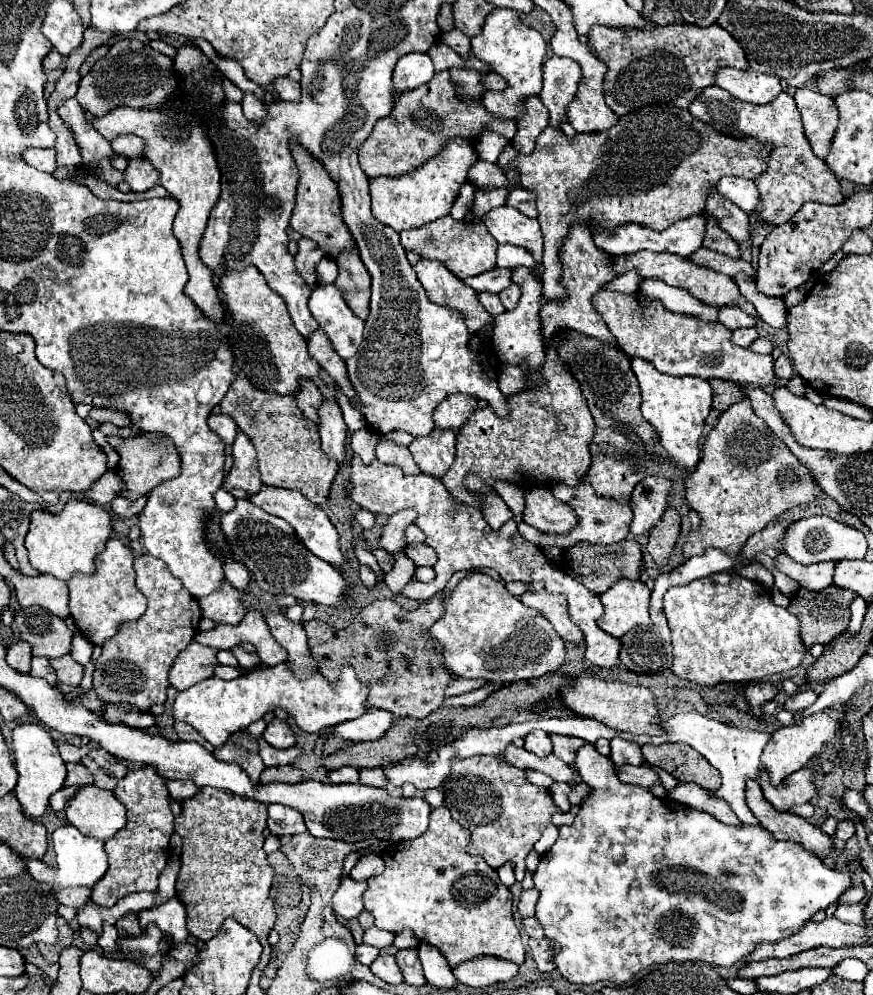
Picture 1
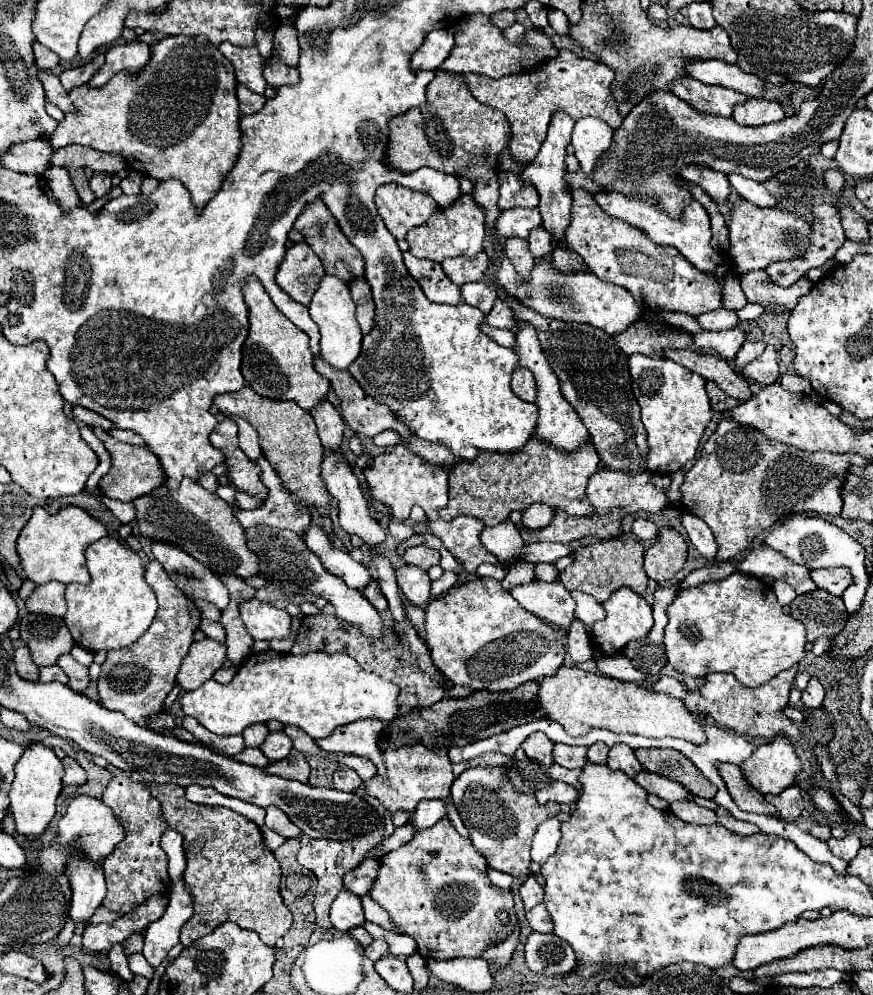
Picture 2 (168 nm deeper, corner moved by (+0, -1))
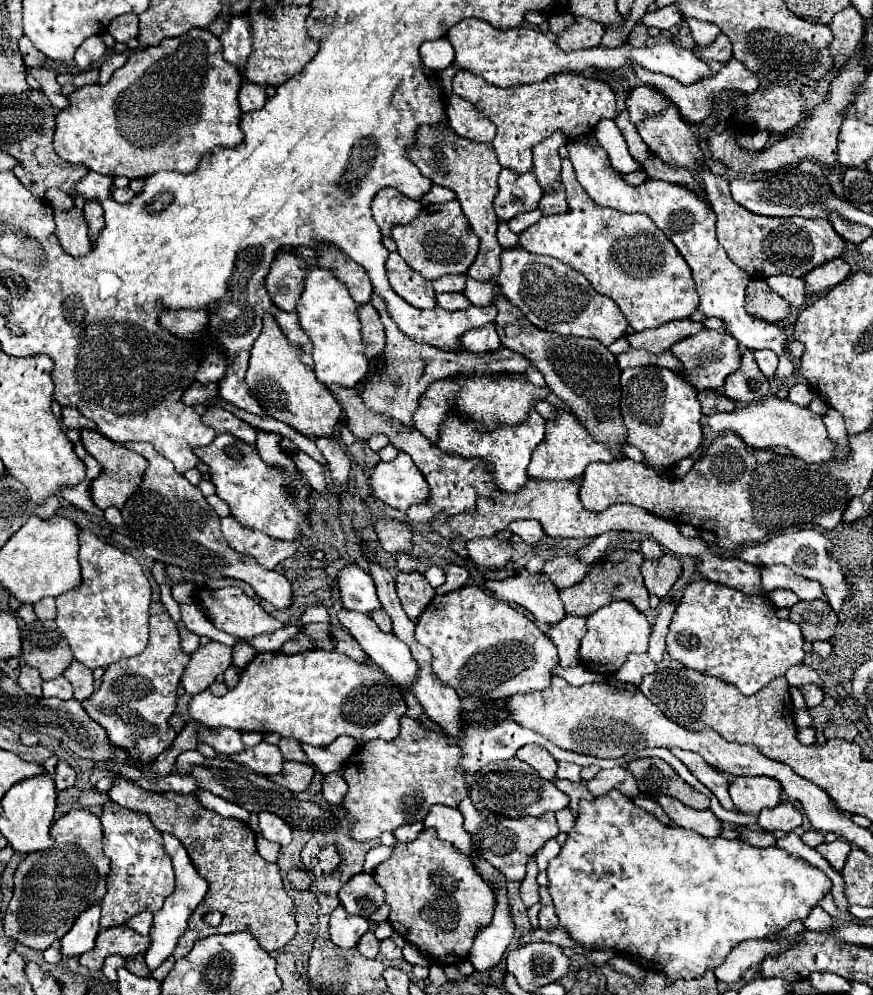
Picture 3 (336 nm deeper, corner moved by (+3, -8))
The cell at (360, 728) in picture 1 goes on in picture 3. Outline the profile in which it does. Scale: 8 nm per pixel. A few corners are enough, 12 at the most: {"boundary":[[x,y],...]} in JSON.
{"boundary":[[346,736],[320,748],[302,744],[322,776],[338,772],[358,742]]}

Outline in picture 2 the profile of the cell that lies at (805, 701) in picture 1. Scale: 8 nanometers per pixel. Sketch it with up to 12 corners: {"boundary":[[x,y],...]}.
{"boundary":[[813,677],[805,687],[801,701],[809,707],[821,707],[823,687]]}

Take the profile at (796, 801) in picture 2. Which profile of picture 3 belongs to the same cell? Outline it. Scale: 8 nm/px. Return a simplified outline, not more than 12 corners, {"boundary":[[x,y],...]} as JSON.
{"boundary":[[790,802],[760,812],[766,832],[792,832],[802,814]]}

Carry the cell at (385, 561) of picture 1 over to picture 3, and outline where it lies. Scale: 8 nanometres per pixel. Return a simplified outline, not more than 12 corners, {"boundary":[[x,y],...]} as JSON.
{"boundary":[[400,572],[396,592],[404,612],[416,620],[436,594],[418,572]]}

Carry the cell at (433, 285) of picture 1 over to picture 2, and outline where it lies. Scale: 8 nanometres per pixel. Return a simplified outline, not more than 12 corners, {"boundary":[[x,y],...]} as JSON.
{"boundary":[[403,259],[429,301],[459,305],[461,289],[439,263],[417,259]]}

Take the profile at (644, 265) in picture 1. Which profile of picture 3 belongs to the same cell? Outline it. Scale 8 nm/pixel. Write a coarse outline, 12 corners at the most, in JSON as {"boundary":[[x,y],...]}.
{"boundary":[[598,206],[568,212],[518,236],[582,272],[638,332],[688,318],[692,272],[646,214]]}

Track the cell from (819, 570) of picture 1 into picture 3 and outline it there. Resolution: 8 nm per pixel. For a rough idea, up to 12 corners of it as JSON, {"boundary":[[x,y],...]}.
{"boundary":[[790,590],[768,592],[776,608],[792,608],[800,598]]}

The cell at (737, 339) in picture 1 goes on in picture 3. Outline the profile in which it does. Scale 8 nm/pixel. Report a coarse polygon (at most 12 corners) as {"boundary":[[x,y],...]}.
{"boundary":[[720,330],[682,338],[670,352],[696,390],[718,390],[740,368],[736,338]]}

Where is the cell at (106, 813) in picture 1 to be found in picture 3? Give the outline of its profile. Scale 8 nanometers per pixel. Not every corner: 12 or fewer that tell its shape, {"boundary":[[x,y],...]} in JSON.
{"boundary":[[70,810],[20,864],[6,934],[46,950],[106,894],[100,818]]}

